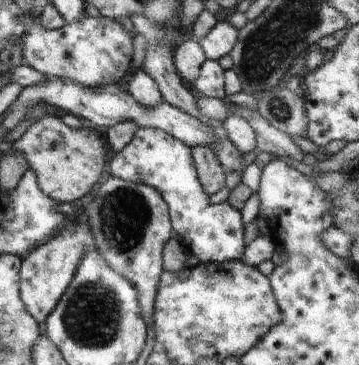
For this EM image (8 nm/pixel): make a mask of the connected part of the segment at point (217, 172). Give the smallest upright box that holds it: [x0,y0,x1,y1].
[192,146,225,196]

